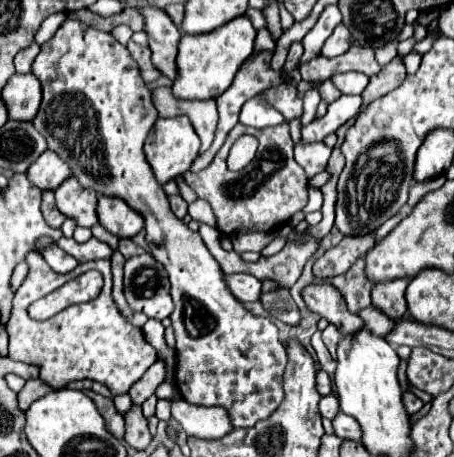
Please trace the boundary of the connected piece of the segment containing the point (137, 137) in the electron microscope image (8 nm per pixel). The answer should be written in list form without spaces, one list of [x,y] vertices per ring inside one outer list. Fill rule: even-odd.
[[[66,18],[54,36],[40,46],[40,54],[32,64],[32,74],[40,80],[44,94],[32,124],[48,140],[48,148],[70,166],[72,176],[76,176],[82,186],[92,188],[98,194],[118,196],[144,216],[146,240],[152,256],[166,268],[170,276],[174,304],[182,304],[170,314],[176,336],[174,384],[180,396],[188,400],[188,404],[228,408],[228,416],[232,416],[232,428],[252,428],[256,422],[266,420],[266,416],[270,416],[284,400],[282,376],[288,364],[286,348],[280,344],[278,328],[270,318],[254,316],[232,296],[224,280],[224,272],[204,246],[200,234],[192,232],[172,214],[168,196],[164,194],[162,186],[156,184],[142,146],[158,118],[158,112],[152,106],[150,90],[140,78],[138,66],[128,48],[108,32]]]

